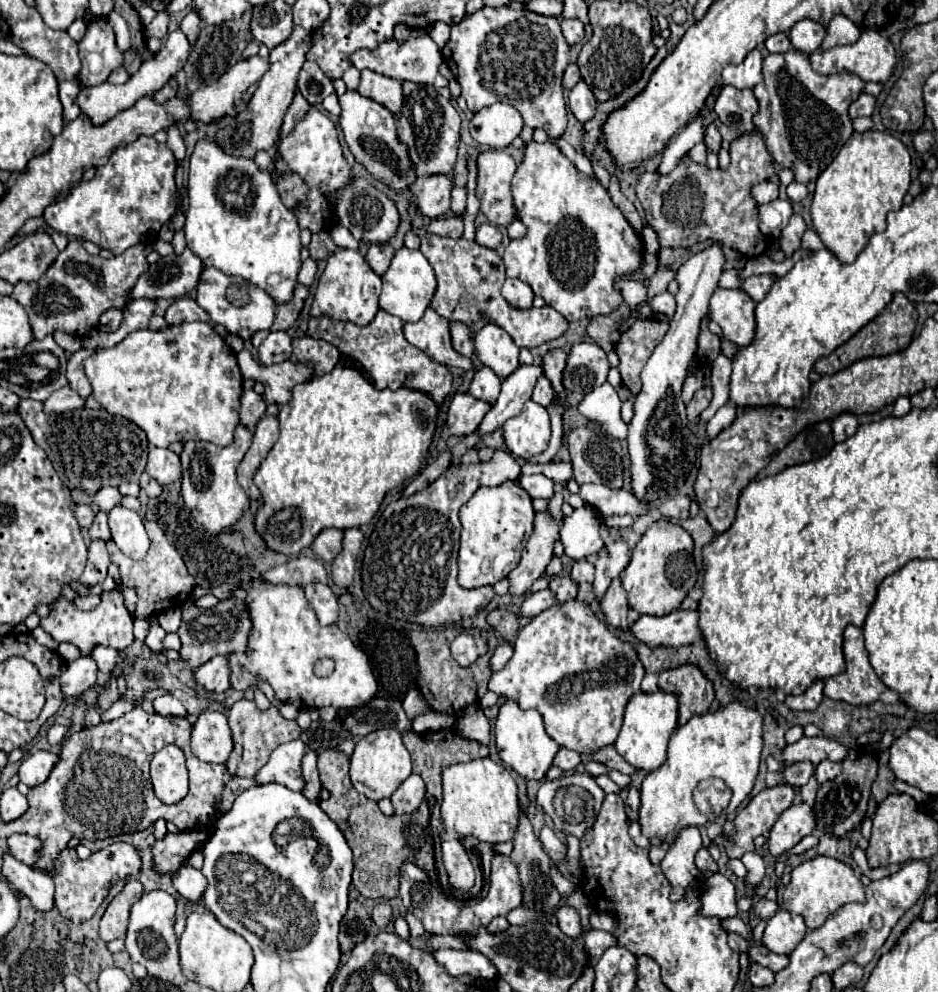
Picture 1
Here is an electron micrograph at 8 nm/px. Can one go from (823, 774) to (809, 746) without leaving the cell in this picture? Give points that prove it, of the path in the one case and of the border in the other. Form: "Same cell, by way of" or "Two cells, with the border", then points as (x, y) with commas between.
Two cells, with the border (815, 767), (819, 765), (821, 761), (826, 760), (841, 763)

